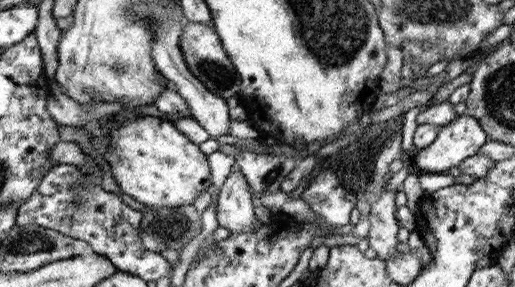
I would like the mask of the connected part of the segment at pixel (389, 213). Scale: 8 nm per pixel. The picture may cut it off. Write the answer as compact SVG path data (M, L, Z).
M383 189L368 214L370 231L367 237L370 241L370 247L375 250L378 258L384 261L398 252L397 230L401 224L396 217L395 197L399 192L401 191L393 192Z

